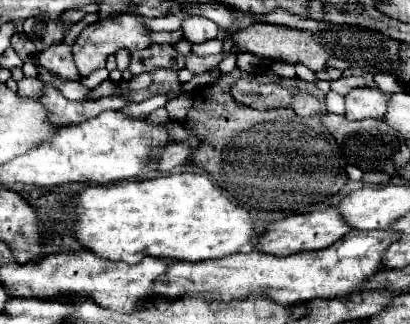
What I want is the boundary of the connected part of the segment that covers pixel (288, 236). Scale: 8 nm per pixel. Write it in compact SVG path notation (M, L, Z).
M327 206L325 210L315 210L315 212L305 212L305 214L291 214L283 220L273 222L267 232L257 240L257 250L267 252L267 254L277 254L277 256L289 256L305 250L323 250L325 246L331 246L339 238L343 238L351 226L343 220L341 212L337 206Z

